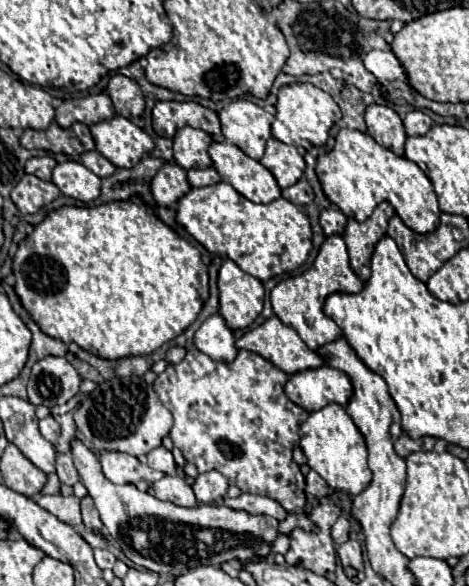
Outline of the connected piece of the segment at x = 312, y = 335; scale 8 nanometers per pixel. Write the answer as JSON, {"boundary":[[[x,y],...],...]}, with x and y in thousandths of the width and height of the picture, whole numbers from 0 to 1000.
{"boundary":[[[712,399],[712,403],[699,403],[687,420],[682,420],[682,430],[670,444],[670,451],[635,468],[635,471],[618,471],[610,478],[597,478],[580,498],[576,498],[576,512],[580,512],[580,526],[584,526],[584,536],[614,556],[623,556],[635,573],[652,584],[652,590],[661,597],[674,597],[682,594],[687,587],[695,584],[708,584],[716,580],[729,563],[716,556],[716,549],[708,543],[695,543],[687,522],[691,522],[691,512],[712,502],[712,498],[746,498],[746,502],[759,502],[768,498],[776,488],[776,481],[755,468],[755,461],[746,457],[746,447],[742,447],[742,430],[738,430],[738,416],[729,410],[729,403]]]}

